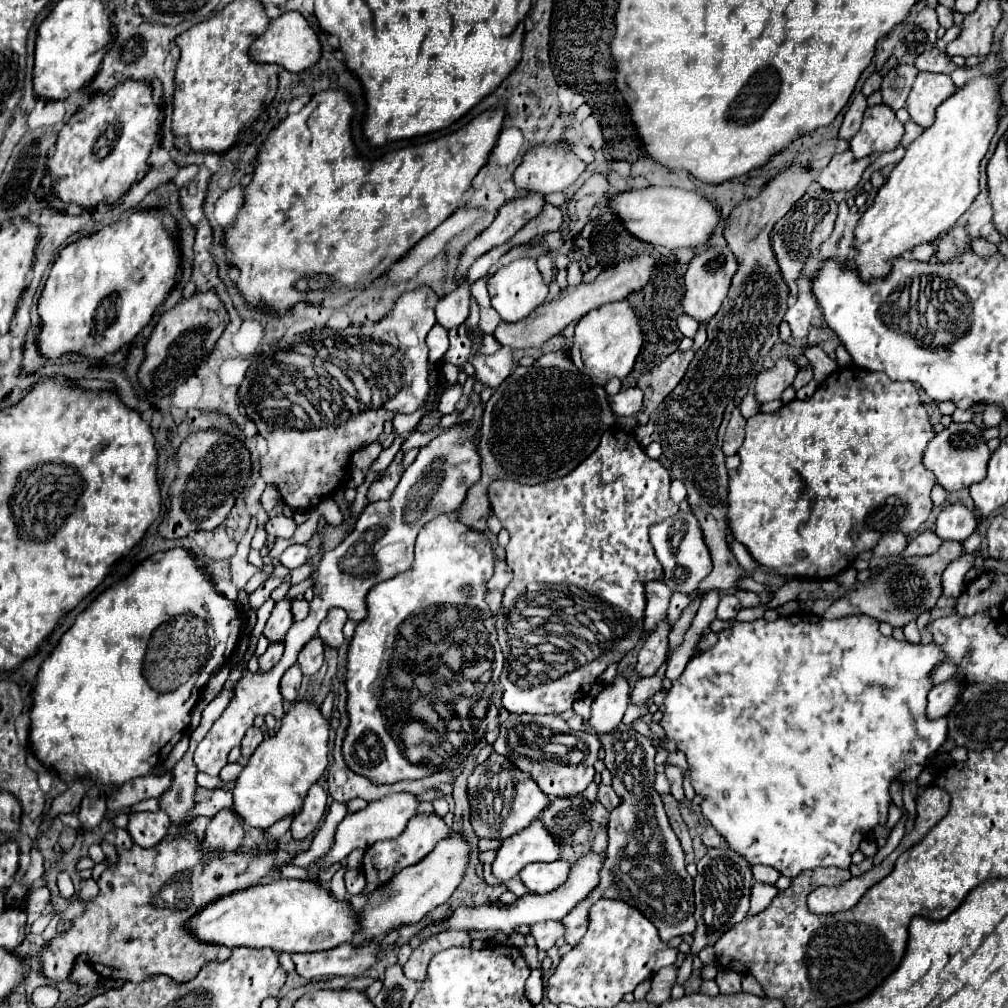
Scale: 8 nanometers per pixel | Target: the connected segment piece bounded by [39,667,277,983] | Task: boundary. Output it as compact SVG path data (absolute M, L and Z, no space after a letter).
M236 667L232 669L227 679L227 683L225 683L223 687L223 691L221 691L221 695L217 695L205 709L203 709L203 717L201 717L201 725L191 733L191 741L189 741L189 749L187 749L187 753L183 755L183 758L177 765L175 765L175 769L173 769L173 775L175 775L175 781L173 781L173 789L169 789L169 793L163 793L161 795L161 807L163 807L163 811L169 815L169 819L171 819L171 825L173 827L179 827L179 833L177 835L167 835L163 841L159 841L159 845L157 847L149 847L149 849L143 849L143 847L139 847L139 845L133 845L131 849L123 849L123 847L119 847L117 849L117 863L115 865L111 865L107 871L103 871L103 875L101 875L101 881L99 881L99 889L101 889L101 893L99 893L99 897L95 899L95 901L91 901L89 903L89 907L87 907L87 911L85 911L85 915L81 915L81 917L77 917L75 921L73 921L73 927L71 929L67 929L65 933L61 933L61 935L55 935L55 939L49 943L49 947L45 947L41 953L39 953L39 957L41 957L41 965L43 965L43 973L47 975L47 979L51 979L51 981L63 981L63 979L67 979L67 975L71 973L71 967L75 965L75 959L79 957L79 955L83 955L83 953L87 953L87 955L91 955L91 965L93 965L93 969L99 973L99 975L103 975L103 977L107 977L107 979L123 979L123 981L143 981L145 977L149 977L149 975L167 975L167 977L171 977L173 981L177 981L177 983L181 983L181 981L189 981L189 979L193 979L197 973L199 973L199 969L201 969L201 965L205 963L205 961L225 961L229 955L231 955L231 949L229 947L225 947L225 945L213 945L213 943L205 943L205 941L201 941L201 939L197 939L189 929L187 929L187 921L191 919L191 917L195 917L203 907L207 907L209 903L213 903L213 901L217 901L217 899L221 899L221 897L225 897L225 895L231 895L231 893L235 893L235 891L241 891L241 889L247 889L247 887L251 887L251 885L257 885L257 883L261 883L261 879L265 879L267 877L267 871L273 871L273 867L275 867L275 859L277 859L277 853L275 851L223 851L221 855L219 853L213 853L213 857L207 857L207 861L203 861L201 857L203 857L203 841L199 841L197 839L197 835L195 833L191 833L191 831L187 831L187 827L189 827L189 823L191 821L187 821L187 813L195 807L195 789L197 789L196 783L196 775L197 775L197 767L194 763L194 753L195 747L197 747L197 743L205 737L205 733L207 733L207 729L213 725L213 721L219 717L219 713L223 711L223 707L225 707L225 703L229 703L231 697L233 697L233 687L235 683L241 678L241 667Z

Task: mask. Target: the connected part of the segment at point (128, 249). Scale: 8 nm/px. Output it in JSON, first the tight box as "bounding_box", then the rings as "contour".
{"bounding_box":[37,209,177,359],"contour":[[[155,209],[135,211],[129,219],[117,221],[105,231],[97,231],[91,237],[83,237],[67,245],[53,263],[39,299],[39,317],[43,321],[37,341],[39,351],[51,359],[69,351],[83,353],[91,359],[101,359],[115,353],[125,343],[131,343],[135,335],[151,321],[153,311],[157,311],[157,307],[175,287],[177,271],[177,241],[163,227],[161,219],[155,215]]]}

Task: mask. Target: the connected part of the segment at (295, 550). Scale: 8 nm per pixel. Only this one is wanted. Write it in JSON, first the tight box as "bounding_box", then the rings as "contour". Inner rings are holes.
{"bounding_box":[279,545,309,569],"contour":[[[291,545],[281,553],[279,559],[281,559],[281,563],[285,567],[295,569],[295,567],[301,567],[307,561],[307,555],[309,555],[309,547],[307,545]]]}

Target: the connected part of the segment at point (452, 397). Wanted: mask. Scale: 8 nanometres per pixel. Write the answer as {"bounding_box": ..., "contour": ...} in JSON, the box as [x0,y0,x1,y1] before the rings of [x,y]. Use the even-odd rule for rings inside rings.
{"bounding_box":[439,384,463,415],"contour":[[[453,384],[445,389],[439,402],[439,410],[442,415],[447,415],[455,410],[455,405],[462,395],[463,386]]]}

